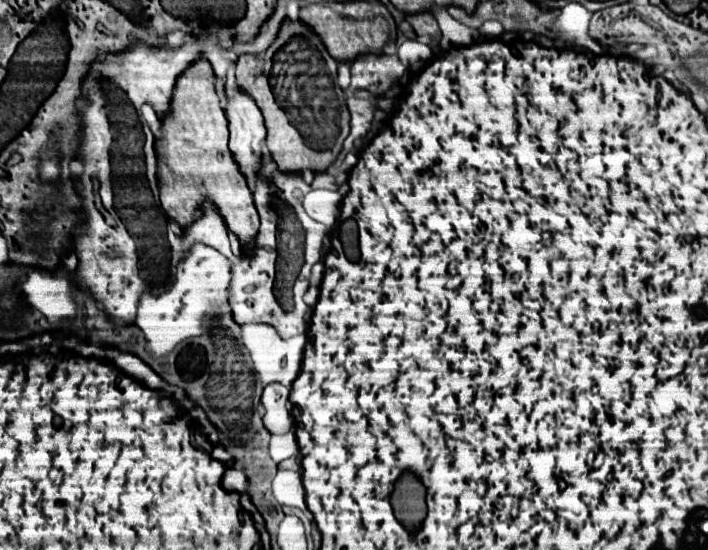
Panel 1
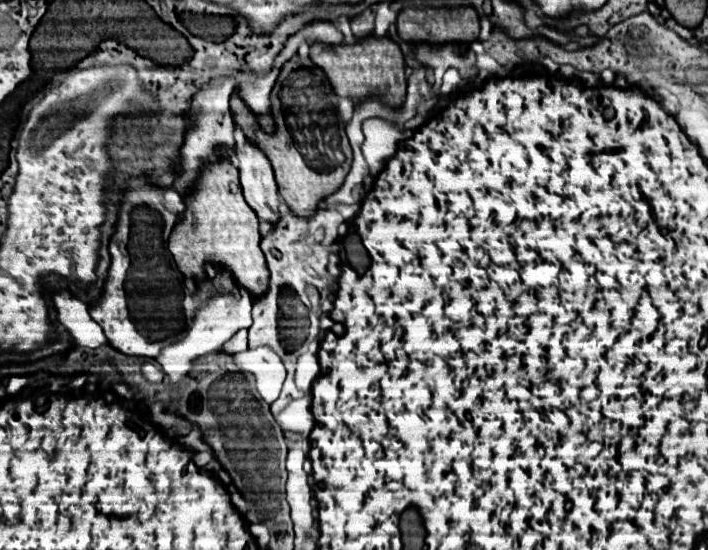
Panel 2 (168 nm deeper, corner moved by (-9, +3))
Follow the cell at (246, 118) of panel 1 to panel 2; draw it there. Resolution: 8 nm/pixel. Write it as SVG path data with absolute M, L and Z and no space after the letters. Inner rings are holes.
M235 127L233 155L241 175L241 189L245 201L257 211L259 221L271 225L279 219L279 189L275 183L273 167L267 155L257 143L247 139L239 127Z

